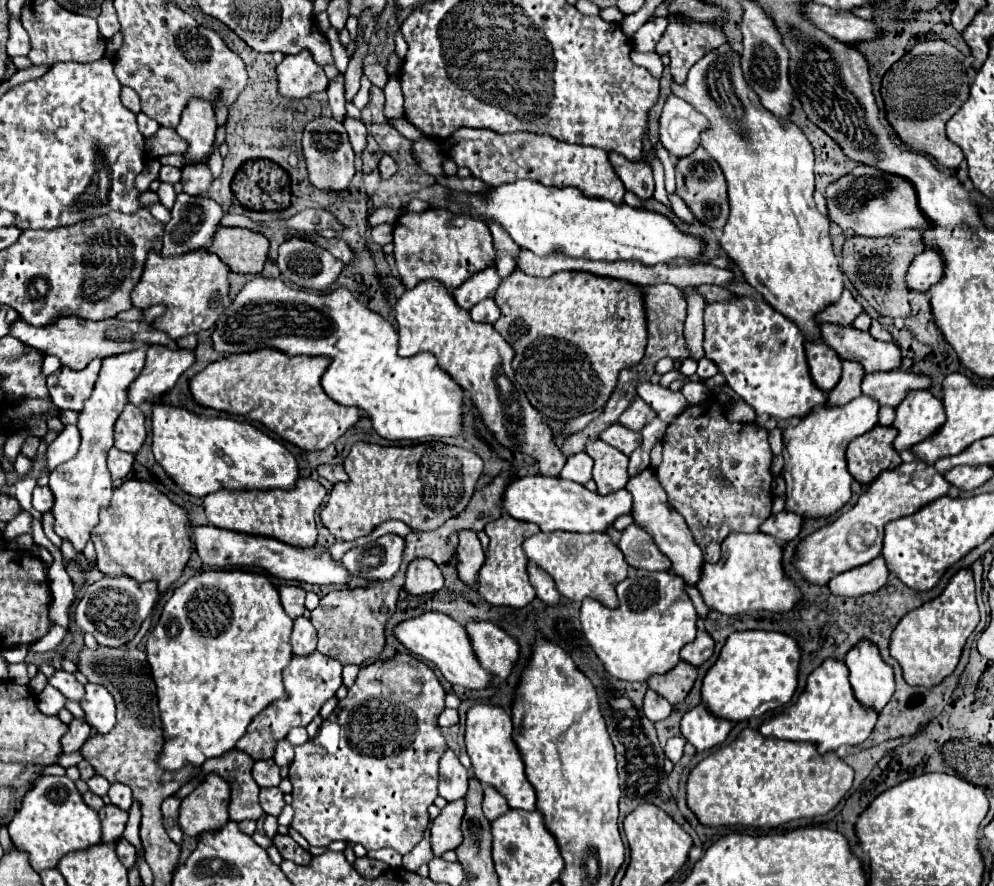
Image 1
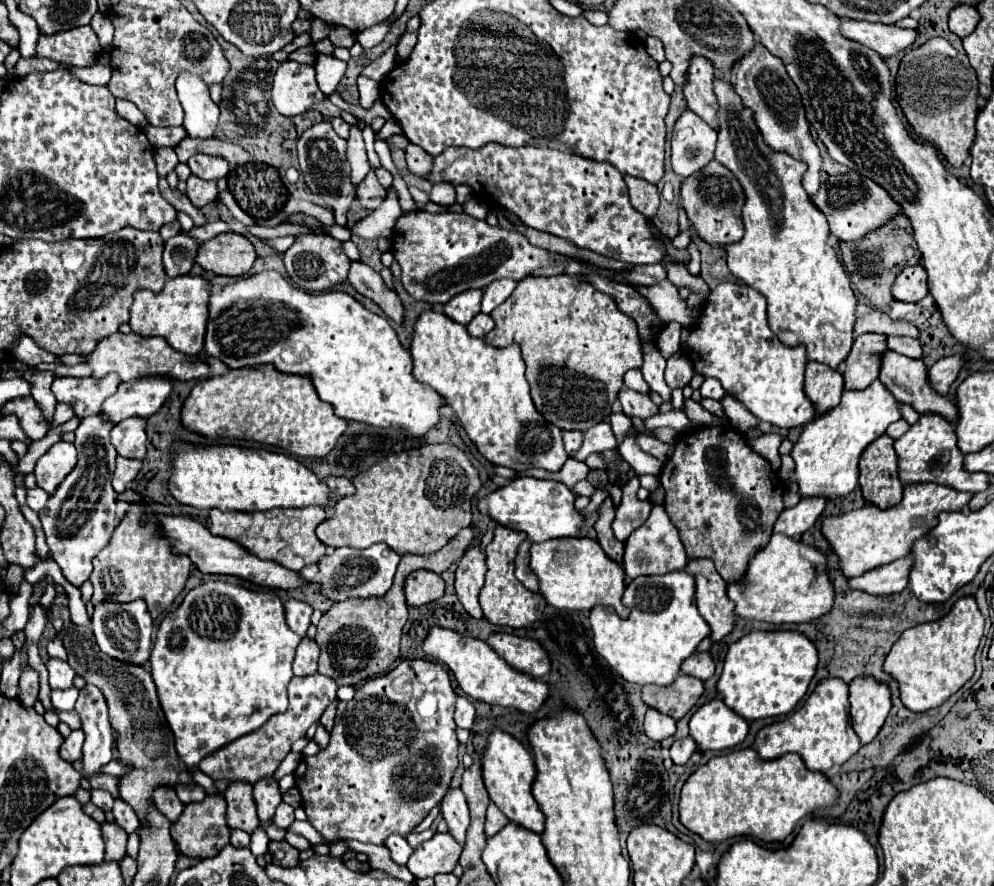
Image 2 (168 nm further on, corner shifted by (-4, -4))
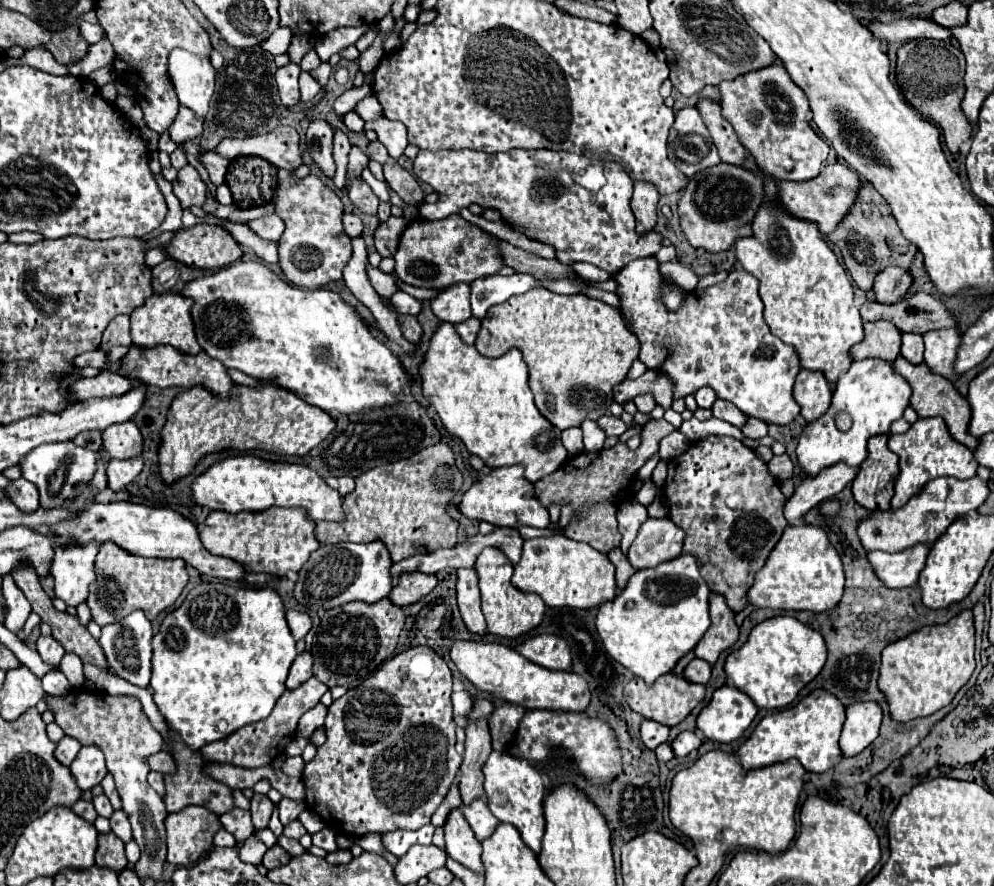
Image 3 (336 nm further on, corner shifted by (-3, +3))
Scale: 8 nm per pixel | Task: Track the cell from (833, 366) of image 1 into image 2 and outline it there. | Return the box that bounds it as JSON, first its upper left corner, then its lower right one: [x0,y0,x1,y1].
[804,360,844,414]

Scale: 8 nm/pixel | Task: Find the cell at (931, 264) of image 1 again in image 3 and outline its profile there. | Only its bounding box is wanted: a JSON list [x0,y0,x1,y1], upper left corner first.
[871,267,913,305]

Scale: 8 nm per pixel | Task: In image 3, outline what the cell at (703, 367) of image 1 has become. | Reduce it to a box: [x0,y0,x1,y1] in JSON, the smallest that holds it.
[695,387,717,409]

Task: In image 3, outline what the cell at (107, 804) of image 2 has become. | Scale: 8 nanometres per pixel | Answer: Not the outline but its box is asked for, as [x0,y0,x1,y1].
[93,795,113,817]

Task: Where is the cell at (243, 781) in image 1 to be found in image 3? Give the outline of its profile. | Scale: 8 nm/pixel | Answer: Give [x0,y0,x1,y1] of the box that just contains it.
[219,807,255,843]

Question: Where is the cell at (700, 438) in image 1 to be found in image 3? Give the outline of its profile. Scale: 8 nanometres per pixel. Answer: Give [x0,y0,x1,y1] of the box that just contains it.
[663,435,789,613]

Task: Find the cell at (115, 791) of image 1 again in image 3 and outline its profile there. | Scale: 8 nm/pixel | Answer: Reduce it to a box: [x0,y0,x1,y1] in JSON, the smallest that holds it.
[109,811,133,843]

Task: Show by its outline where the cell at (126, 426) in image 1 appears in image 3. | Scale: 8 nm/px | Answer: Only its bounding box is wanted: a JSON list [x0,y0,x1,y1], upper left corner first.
[103,421,143,459]

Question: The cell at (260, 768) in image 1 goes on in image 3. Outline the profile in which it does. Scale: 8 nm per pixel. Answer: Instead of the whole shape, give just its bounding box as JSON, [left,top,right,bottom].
[251,795,273,831]

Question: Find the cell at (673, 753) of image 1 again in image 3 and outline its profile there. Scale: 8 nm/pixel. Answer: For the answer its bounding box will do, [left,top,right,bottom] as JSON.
[671,731,703,757]

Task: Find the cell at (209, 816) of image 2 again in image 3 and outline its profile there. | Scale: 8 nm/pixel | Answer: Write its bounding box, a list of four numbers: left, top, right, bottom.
[165,807,221,867]

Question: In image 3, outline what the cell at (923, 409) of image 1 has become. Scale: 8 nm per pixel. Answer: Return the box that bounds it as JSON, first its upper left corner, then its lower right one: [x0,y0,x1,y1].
[889,417,977,509]

